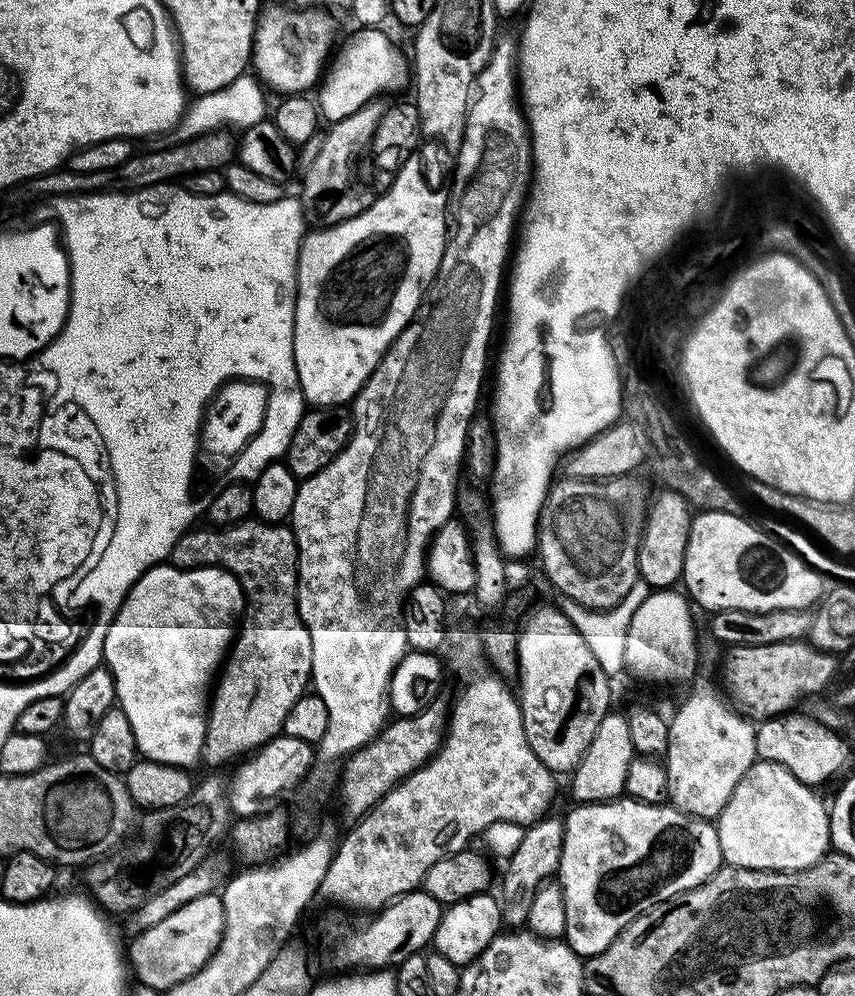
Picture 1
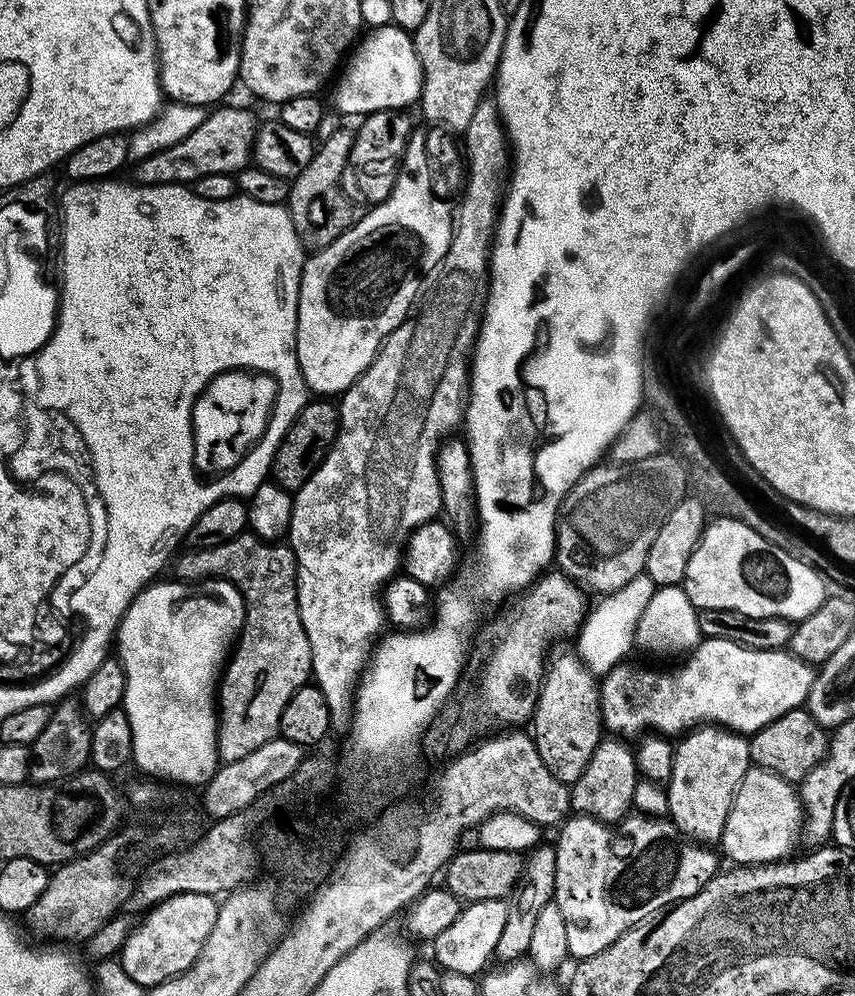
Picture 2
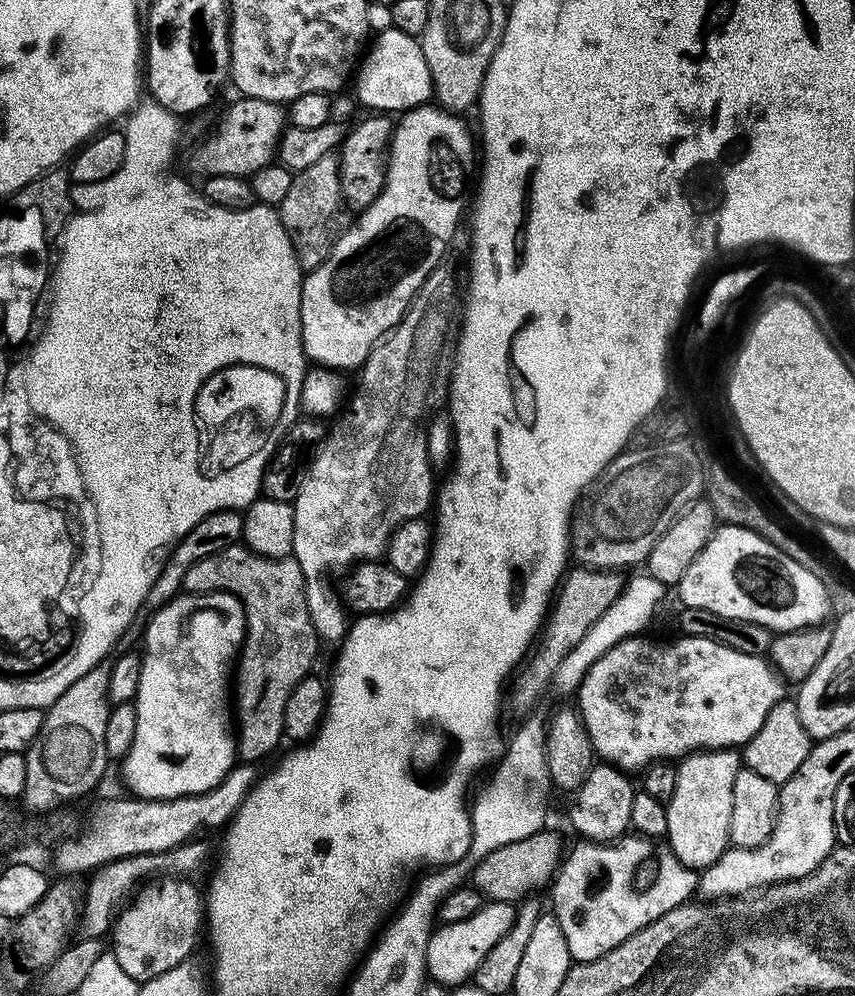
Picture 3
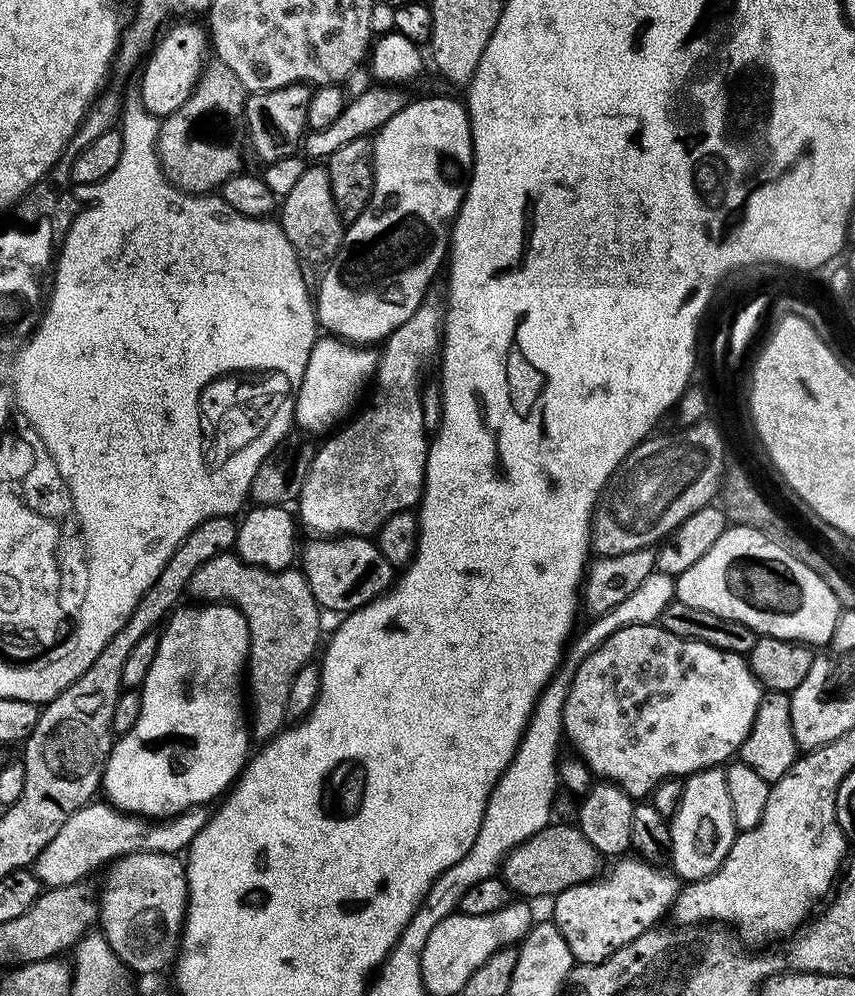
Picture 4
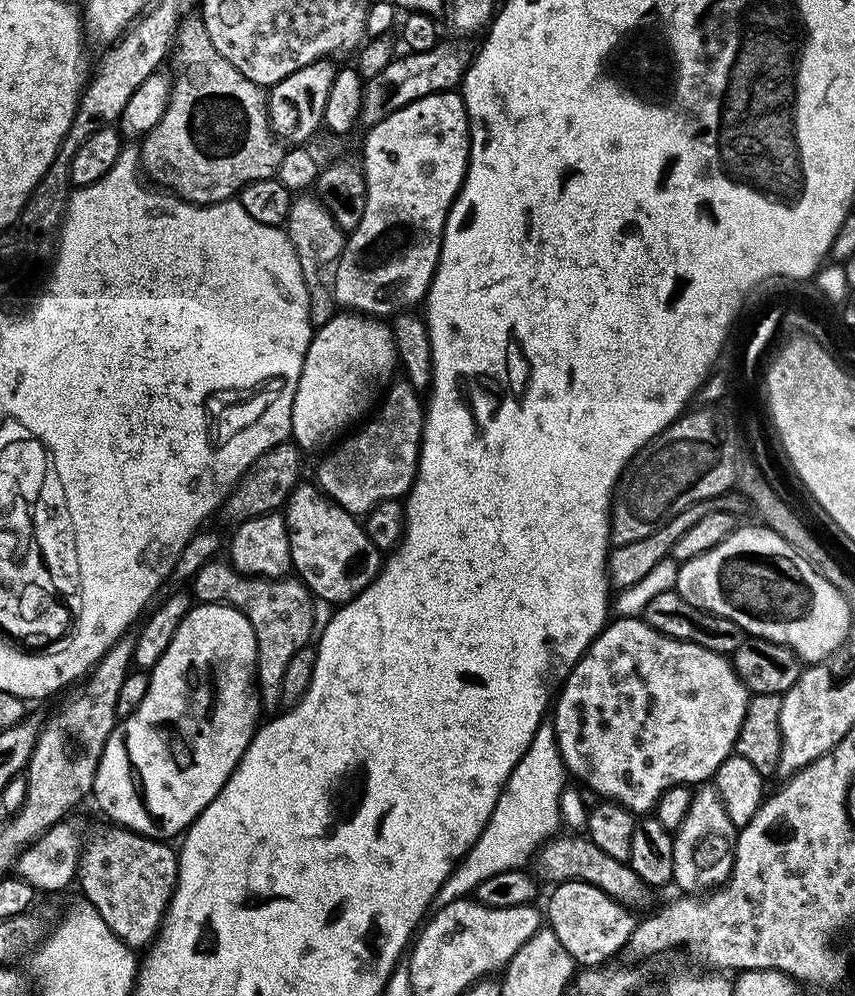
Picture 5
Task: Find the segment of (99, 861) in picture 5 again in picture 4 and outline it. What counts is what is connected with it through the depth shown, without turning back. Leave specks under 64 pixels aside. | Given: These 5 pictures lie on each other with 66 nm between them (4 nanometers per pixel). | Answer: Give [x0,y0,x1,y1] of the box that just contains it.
[98,852,188,972]

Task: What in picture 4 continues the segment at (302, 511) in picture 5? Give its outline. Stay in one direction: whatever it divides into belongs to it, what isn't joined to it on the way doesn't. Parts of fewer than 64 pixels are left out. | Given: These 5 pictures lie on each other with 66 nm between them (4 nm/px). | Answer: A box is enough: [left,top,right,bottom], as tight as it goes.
[298,535,394,614]

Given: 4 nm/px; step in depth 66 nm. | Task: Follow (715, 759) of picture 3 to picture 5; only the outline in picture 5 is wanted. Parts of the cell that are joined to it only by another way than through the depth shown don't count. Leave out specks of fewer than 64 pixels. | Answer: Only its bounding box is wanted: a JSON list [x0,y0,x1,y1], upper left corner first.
[672,786,738,894]

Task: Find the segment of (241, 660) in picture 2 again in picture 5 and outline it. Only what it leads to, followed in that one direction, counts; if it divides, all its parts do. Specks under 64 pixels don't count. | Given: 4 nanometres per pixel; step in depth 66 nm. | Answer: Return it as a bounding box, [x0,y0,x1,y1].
[190,558,314,709]

